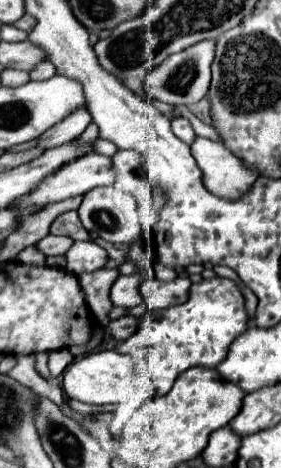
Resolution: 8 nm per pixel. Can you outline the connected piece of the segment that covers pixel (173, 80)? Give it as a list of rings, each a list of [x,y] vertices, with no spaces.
[[[215,39],[199,41],[191,45],[189,49],[183,49],[171,57],[167,57],[161,65],[155,69],[149,69],[149,73],[141,79],[145,97],[149,101],[163,101],[169,105],[193,105],[199,103],[209,89],[211,83],[211,63],[215,57]]]

